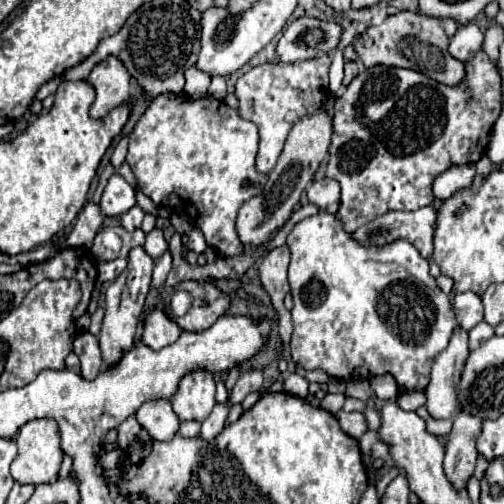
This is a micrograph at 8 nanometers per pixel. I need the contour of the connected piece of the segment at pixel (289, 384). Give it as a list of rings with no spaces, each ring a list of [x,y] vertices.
[[[296,372],[290,374],[286,378],[286,392],[292,396],[298,396],[298,398],[306,398],[308,396],[308,380]]]

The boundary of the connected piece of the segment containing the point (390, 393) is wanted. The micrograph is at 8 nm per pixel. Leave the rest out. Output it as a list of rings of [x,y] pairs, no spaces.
[[[390,374],[374,376],[374,378],[370,380],[370,386],[372,386],[374,394],[376,394],[378,398],[382,398],[382,400],[394,400],[394,398],[398,396],[398,392],[400,392],[394,376],[390,376]]]

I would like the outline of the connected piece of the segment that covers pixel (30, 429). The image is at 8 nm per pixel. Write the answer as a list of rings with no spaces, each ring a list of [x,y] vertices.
[[[42,418],[42,420],[30,420],[26,422],[20,432],[18,432],[18,458],[12,462],[10,472],[12,478],[20,484],[46,484],[52,478],[58,478],[58,470],[60,470],[60,462],[62,462],[62,448],[60,448],[60,432],[58,432],[58,424],[52,418]]]

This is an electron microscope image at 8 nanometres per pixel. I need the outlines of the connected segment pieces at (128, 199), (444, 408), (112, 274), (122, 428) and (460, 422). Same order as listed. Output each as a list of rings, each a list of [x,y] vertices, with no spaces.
[[[112,174],[102,194],[102,202],[100,202],[102,214],[120,216],[128,212],[132,206],[136,206],[136,194],[132,186],[120,174]]]
[[[458,326],[446,350],[442,350],[432,364],[430,384],[426,388],[426,408],[432,418],[452,418],[456,414],[456,384],[468,352],[468,332]]]
[[[114,258],[110,262],[100,262],[98,264],[98,282],[116,280],[124,268],[126,268],[126,258]]]
[[[136,416],[126,418],[126,420],[118,426],[118,446],[120,446],[120,448],[126,448],[126,446],[134,440],[134,436],[138,434],[138,430],[140,430],[140,424],[138,424]]]
[[[460,412],[454,420],[452,432],[448,434],[444,472],[454,480],[454,484],[458,484],[458,488],[466,488],[468,480],[474,476],[478,432],[482,432],[482,420]]]

